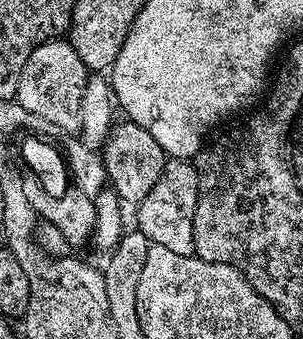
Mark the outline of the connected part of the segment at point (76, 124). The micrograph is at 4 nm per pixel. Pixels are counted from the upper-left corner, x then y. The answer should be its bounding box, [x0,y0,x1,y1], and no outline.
[16,38,88,134]

